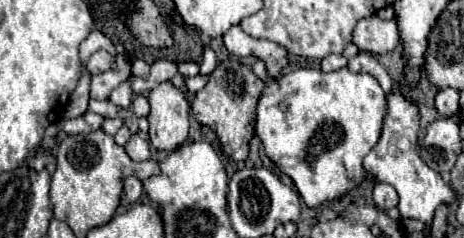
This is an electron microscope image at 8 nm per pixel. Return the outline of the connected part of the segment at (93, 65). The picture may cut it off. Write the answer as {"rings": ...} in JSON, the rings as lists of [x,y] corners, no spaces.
{"rings":[[[99,50],[99,52],[95,52],[91,58],[89,58],[89,62],[87,62],[87,70],[91,72],[91,74],[101,74],[101,72],[107,72],[109,68],[111,68],[111,64],[113,64],[113,58],[105,52],[105,50]]]}

